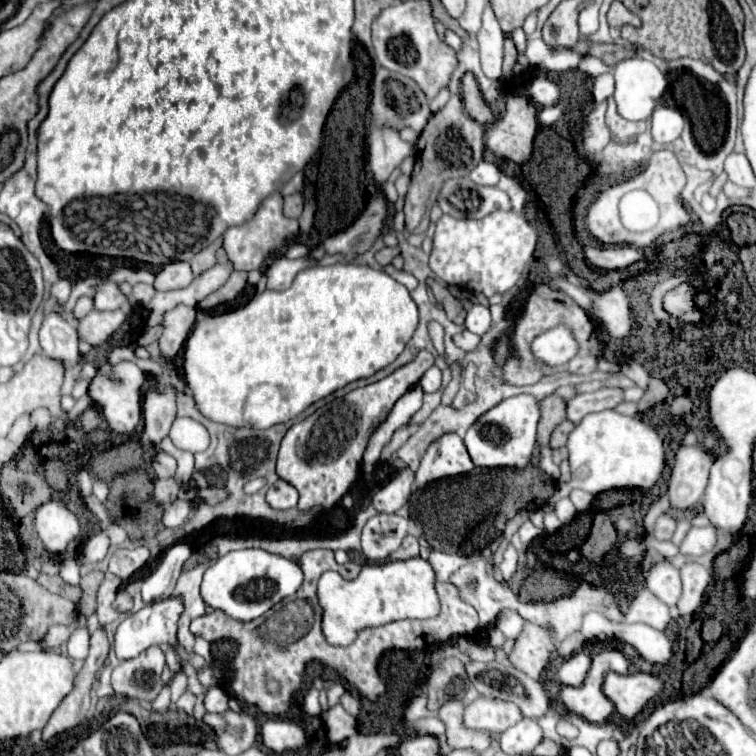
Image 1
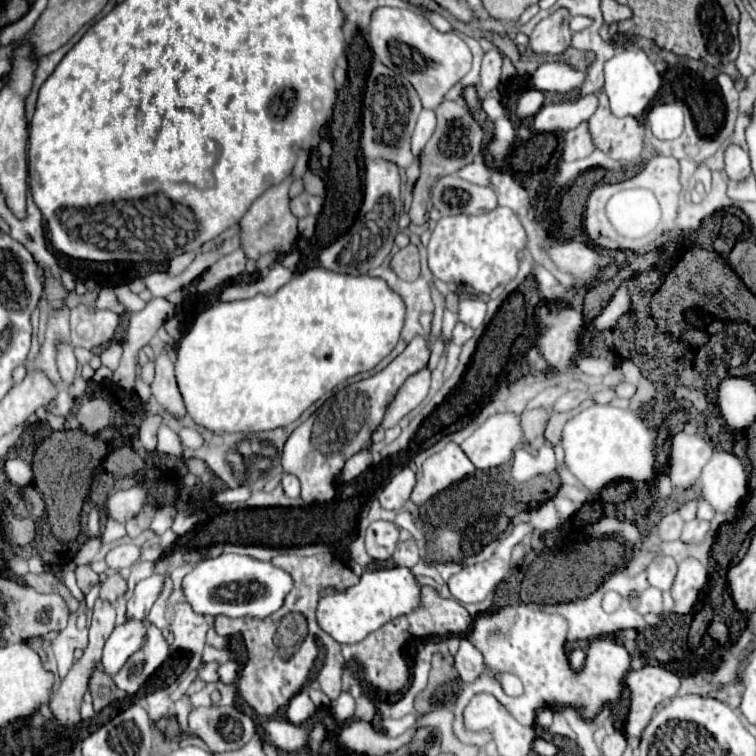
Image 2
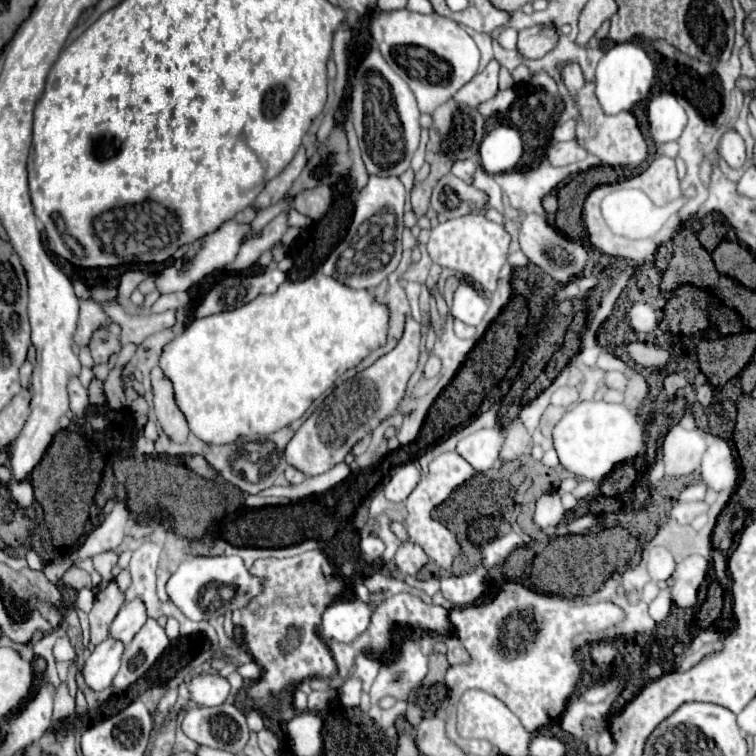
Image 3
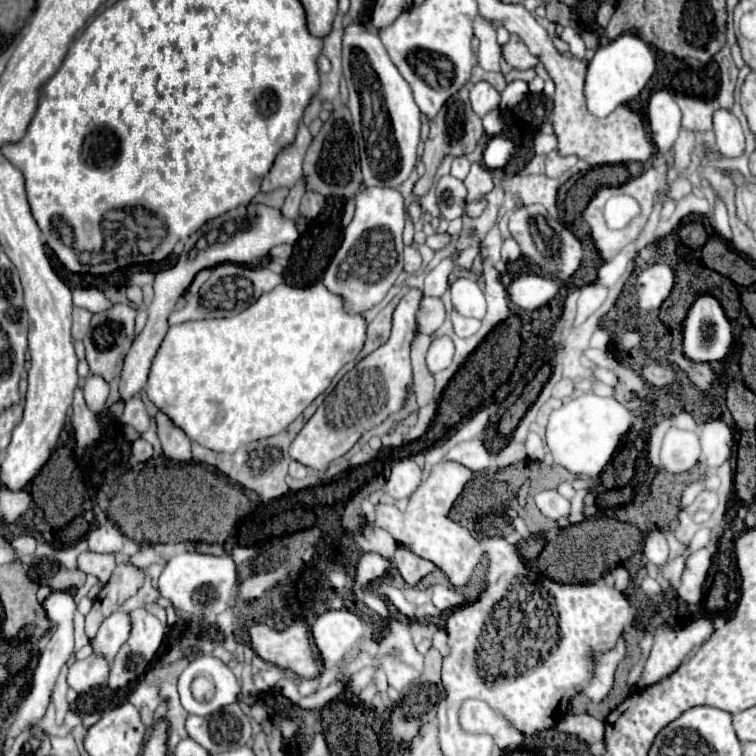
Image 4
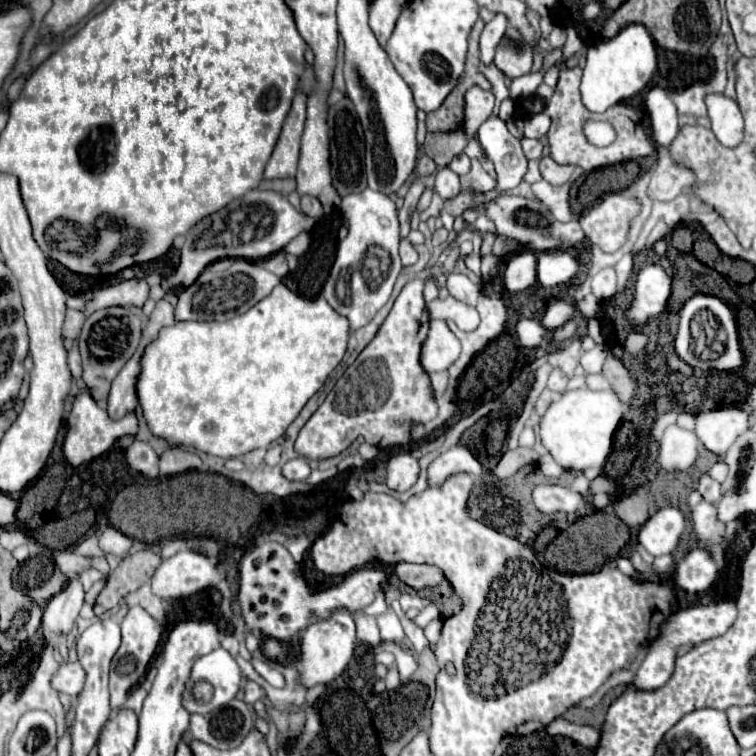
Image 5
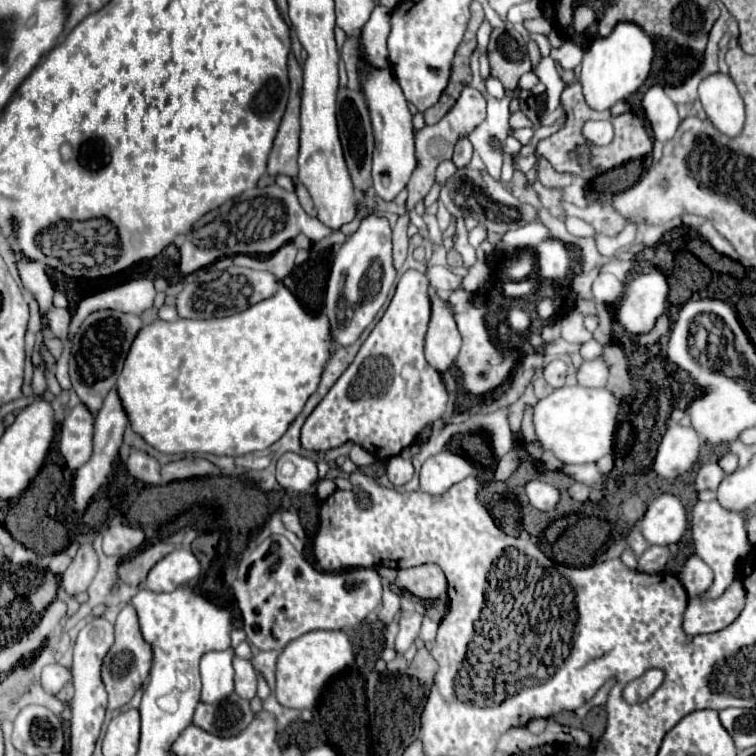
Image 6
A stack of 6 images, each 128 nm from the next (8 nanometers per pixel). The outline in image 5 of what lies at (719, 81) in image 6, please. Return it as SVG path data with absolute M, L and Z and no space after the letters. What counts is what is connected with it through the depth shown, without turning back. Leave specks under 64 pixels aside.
M718 92L708 94L704 100L706 100L708 116L712 122L712 132L716 134L716 138L728 148L734 148L736 144L740 144L744 120L736 100Z

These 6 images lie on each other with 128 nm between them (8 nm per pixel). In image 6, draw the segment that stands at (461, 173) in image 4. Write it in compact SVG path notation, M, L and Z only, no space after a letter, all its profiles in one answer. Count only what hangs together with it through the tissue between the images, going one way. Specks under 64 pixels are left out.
M462 136L462 138L456 142L456 146L454 146L452 162L454 162L458 168L462 168L462 166L468 166L470 158L472 158L472 144L470 144L470 140L468 140L466 136Z

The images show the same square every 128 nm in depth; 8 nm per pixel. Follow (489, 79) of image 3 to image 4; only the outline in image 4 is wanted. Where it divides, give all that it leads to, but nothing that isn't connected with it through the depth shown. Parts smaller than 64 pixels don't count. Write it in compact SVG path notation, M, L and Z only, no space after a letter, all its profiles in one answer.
M478 82L470 90L470 104L478 116L486 116L488 112L498 108L500 94L488 82Z

